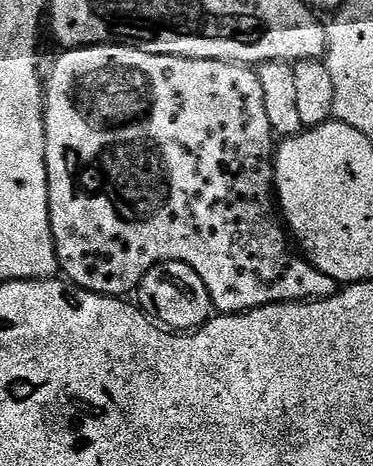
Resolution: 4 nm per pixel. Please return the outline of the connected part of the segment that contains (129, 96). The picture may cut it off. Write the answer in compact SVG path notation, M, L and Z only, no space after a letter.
M115 45L73 47L61 50L59 53L61 55L57 57L56 64L52 67L52 77L49 80L47 78L46 81L44 120L46 121L46 169L48 170L48 196L50 197L50 225L54 233L60 270L66 276L67 282L99 295L128 297L131 291L133 294L139 288L142 277L146 277L146 273L150 269L154 269L154 265L159 263L185 263L190 265L190 269L194 269L194 273L198 273L198 277L202 277L202 285L206 285L206 289L210 293L212 306L221 315L240 315L244 311L253 311L271 303L303 303L313 299L328 299L331 295L336 294L338 285L335 281L330 277L326 277L326 273L314 269L314 265L308 262L303 254L294 250L293 244L290 242L289 232L286 230L286 224L278 210L278 204L274 198L274 184L276 182L274 136L270 121L266 118L266 104L262 97L262 81L259 74L251 66L242 63L227 63L226 61L210 61L209 59L187 59L186 57L174 57L173 55L151 55L150 53L142 53L133 47L117 47Z

